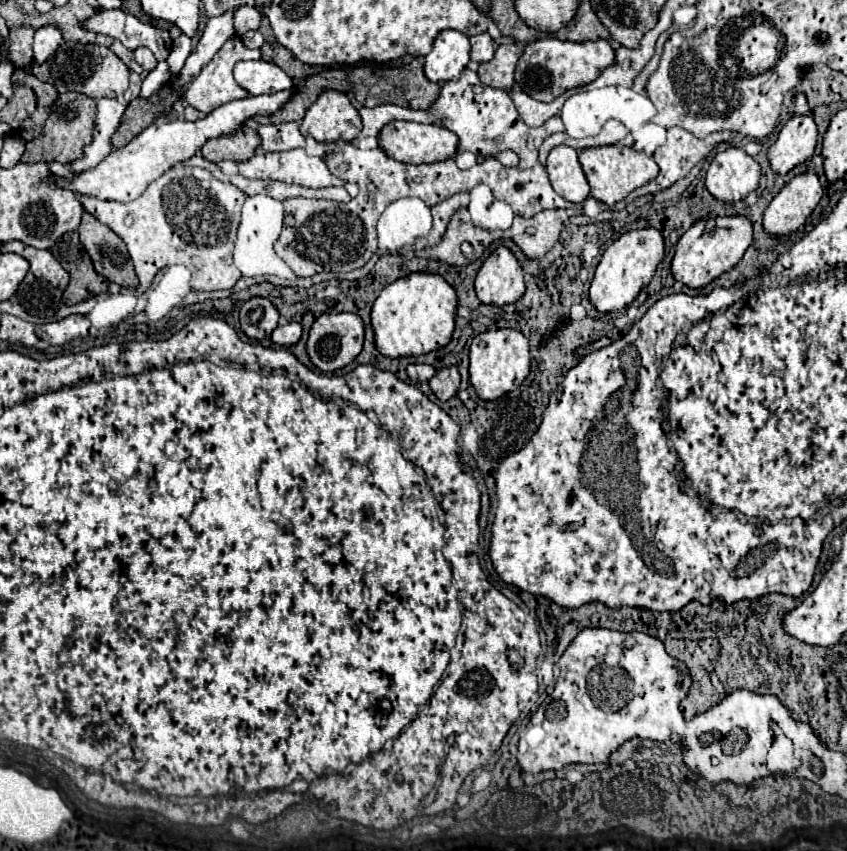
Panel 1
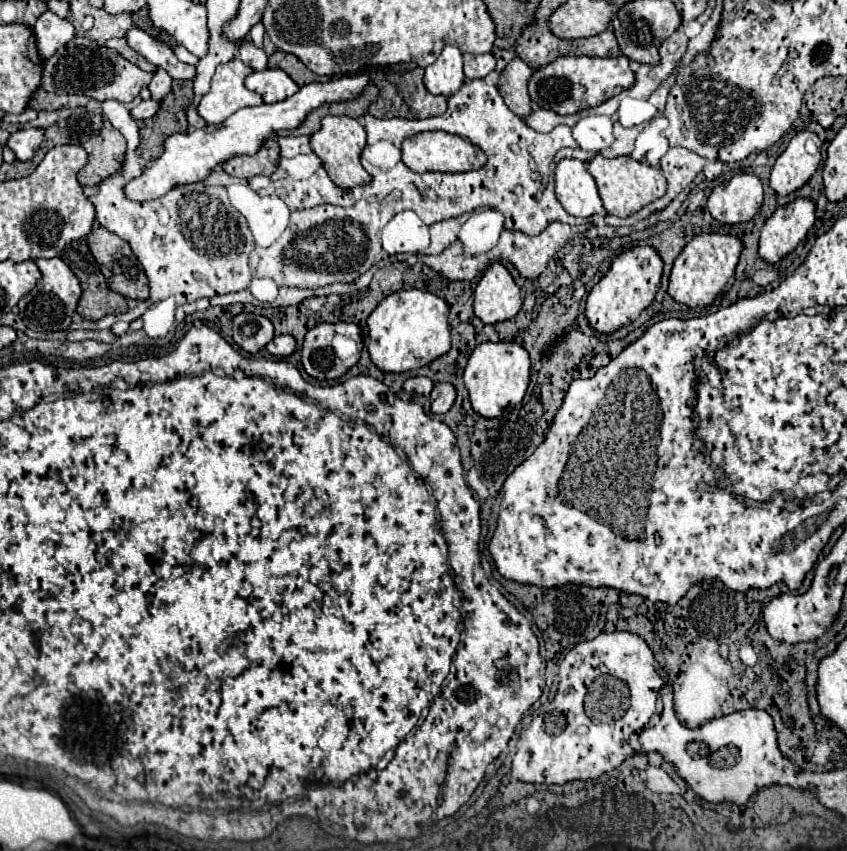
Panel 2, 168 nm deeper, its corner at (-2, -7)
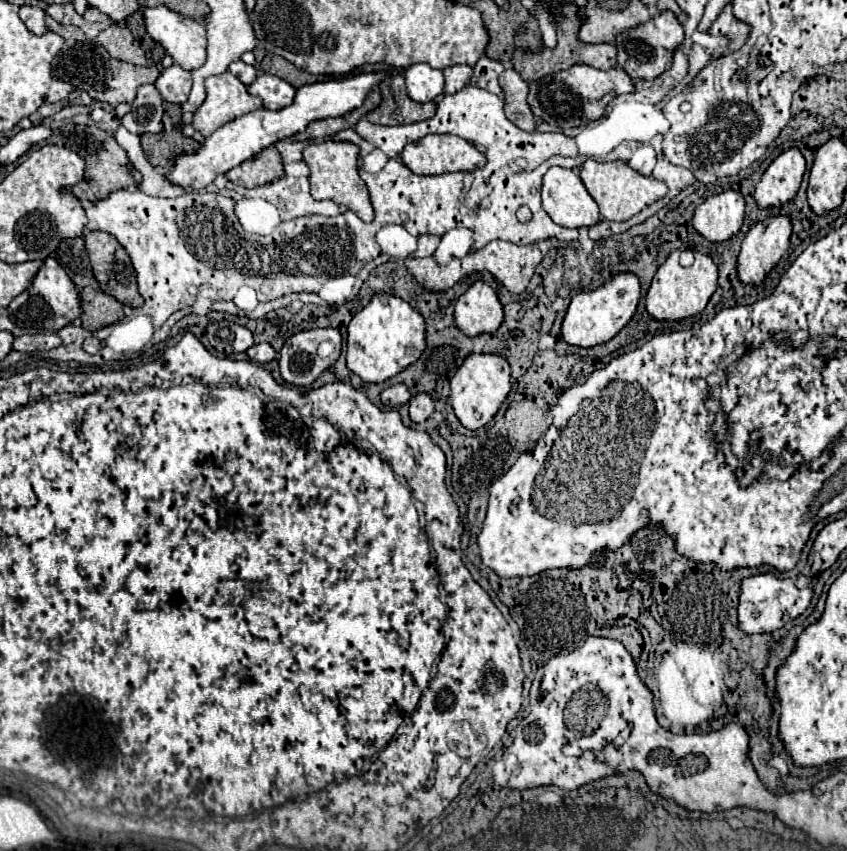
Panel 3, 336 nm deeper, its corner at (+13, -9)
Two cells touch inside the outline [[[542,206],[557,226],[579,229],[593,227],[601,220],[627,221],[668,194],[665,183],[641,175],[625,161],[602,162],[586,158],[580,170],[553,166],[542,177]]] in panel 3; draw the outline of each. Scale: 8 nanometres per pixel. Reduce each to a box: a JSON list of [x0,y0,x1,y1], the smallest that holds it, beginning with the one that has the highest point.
[[577,158,668,221],[542,166,601,229]]

